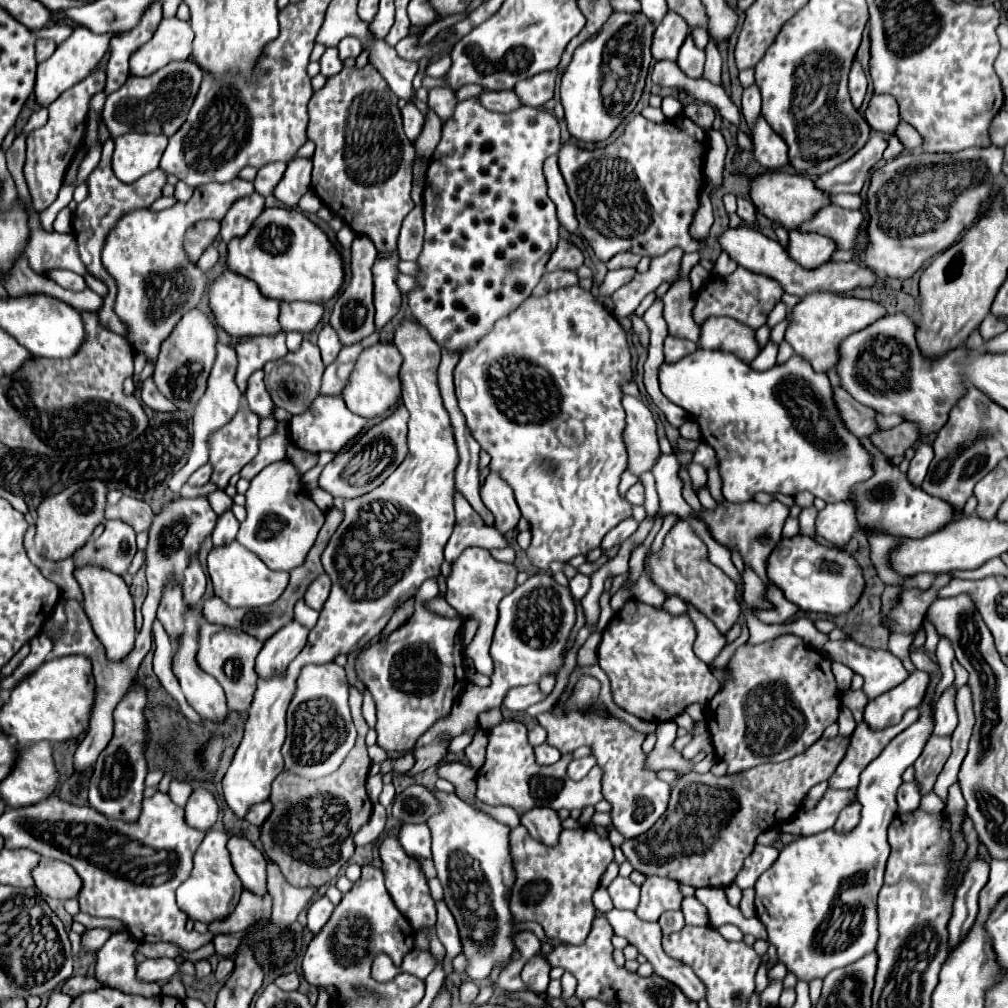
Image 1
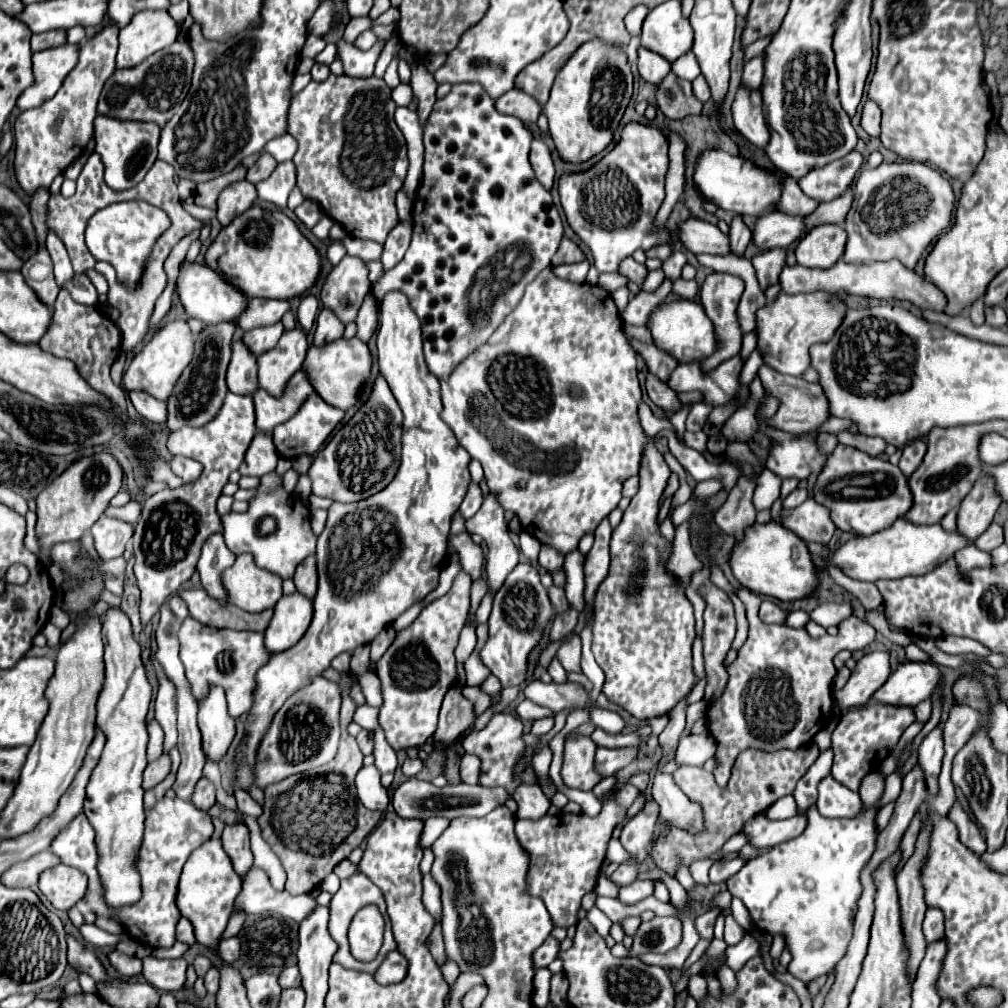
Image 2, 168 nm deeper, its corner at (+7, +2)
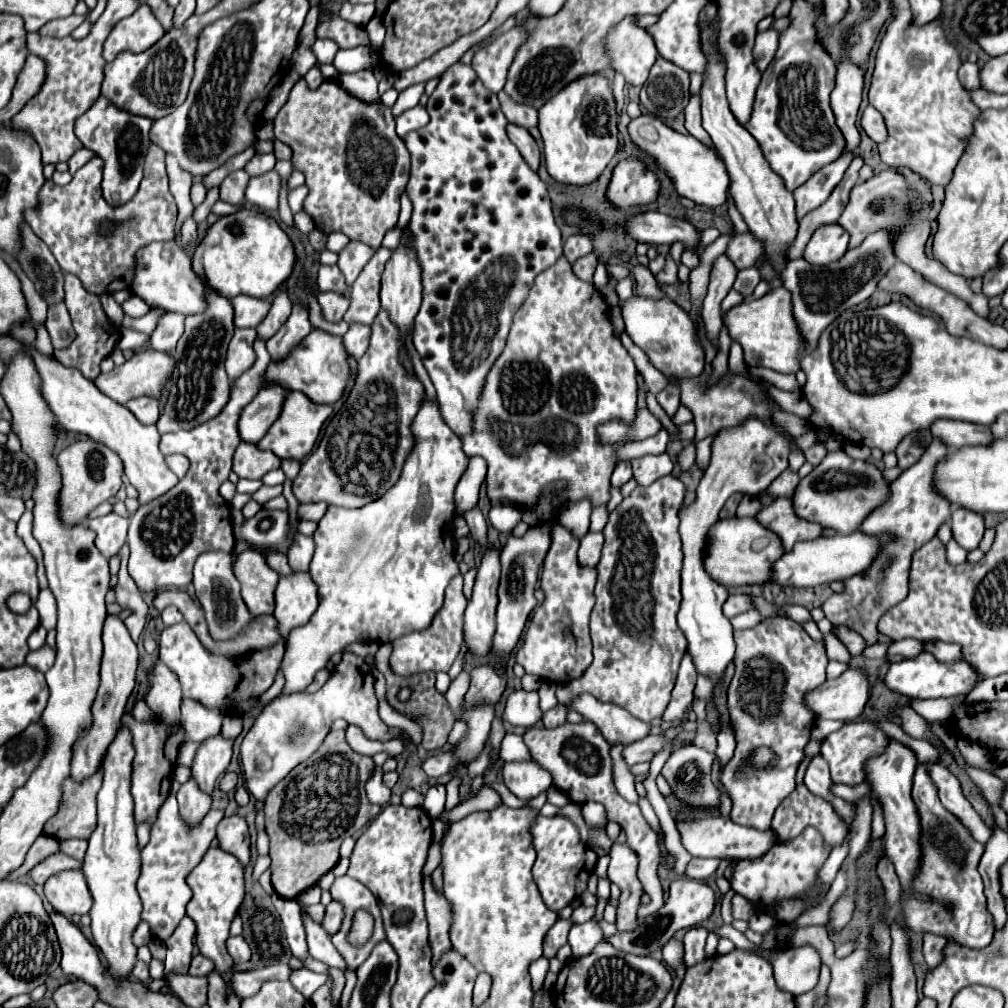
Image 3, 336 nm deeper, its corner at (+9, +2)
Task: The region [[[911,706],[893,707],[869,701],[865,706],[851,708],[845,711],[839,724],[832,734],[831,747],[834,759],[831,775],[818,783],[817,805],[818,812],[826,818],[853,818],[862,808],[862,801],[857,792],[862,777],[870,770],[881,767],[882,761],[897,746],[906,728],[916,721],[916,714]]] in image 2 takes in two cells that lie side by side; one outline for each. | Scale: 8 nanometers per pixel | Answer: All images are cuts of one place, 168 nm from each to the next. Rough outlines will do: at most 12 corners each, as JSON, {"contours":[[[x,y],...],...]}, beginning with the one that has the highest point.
{"contours":[[[869,701],[832,734],[831,778],[857,792],[906,728],[911,706]],[[829,775],[818,783],[815,805],[826,818],[859,813],[859,792]]]}

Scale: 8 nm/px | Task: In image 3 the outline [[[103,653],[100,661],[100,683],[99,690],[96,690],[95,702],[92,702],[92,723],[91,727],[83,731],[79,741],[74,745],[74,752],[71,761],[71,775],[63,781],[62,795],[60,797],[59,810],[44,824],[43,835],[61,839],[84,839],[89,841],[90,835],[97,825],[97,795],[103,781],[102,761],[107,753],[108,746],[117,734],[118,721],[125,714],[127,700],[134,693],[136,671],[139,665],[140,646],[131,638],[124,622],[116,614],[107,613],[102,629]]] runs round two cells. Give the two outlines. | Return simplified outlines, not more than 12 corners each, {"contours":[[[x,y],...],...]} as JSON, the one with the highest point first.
{"contours":[[[107,613],[91,727],[74,745],[73,781],[102,765],[134,693],[140,646]],[[103,765],[63,781],[59,810],[43,835],[84,839],[97,825]]]}

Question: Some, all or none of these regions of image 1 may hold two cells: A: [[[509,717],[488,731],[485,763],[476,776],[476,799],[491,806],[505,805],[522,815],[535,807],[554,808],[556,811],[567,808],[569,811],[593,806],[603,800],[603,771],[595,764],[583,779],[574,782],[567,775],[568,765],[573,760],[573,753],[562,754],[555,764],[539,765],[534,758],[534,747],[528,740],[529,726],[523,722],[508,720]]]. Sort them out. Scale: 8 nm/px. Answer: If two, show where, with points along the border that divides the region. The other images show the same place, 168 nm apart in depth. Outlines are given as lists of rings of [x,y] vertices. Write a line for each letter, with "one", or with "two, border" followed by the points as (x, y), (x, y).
A: one

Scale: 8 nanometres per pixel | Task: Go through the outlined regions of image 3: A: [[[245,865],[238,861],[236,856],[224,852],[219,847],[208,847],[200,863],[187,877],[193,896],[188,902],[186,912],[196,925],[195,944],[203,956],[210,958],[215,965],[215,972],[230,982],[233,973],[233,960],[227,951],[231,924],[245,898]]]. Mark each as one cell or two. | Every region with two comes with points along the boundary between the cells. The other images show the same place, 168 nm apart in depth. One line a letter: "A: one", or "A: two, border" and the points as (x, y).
A: one

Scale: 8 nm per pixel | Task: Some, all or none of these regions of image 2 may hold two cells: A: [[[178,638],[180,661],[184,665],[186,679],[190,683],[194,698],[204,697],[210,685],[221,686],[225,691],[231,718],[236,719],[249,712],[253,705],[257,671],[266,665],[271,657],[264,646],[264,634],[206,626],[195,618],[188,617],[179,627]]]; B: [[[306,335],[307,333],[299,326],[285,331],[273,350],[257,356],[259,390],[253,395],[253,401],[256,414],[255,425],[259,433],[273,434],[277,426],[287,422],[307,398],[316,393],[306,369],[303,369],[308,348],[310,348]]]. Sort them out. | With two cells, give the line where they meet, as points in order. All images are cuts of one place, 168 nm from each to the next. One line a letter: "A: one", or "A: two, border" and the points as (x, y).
A: one
B: two, border (302, 369), (287, 382), (283, 394), (278, 398), (261, 388), (259, 389)

